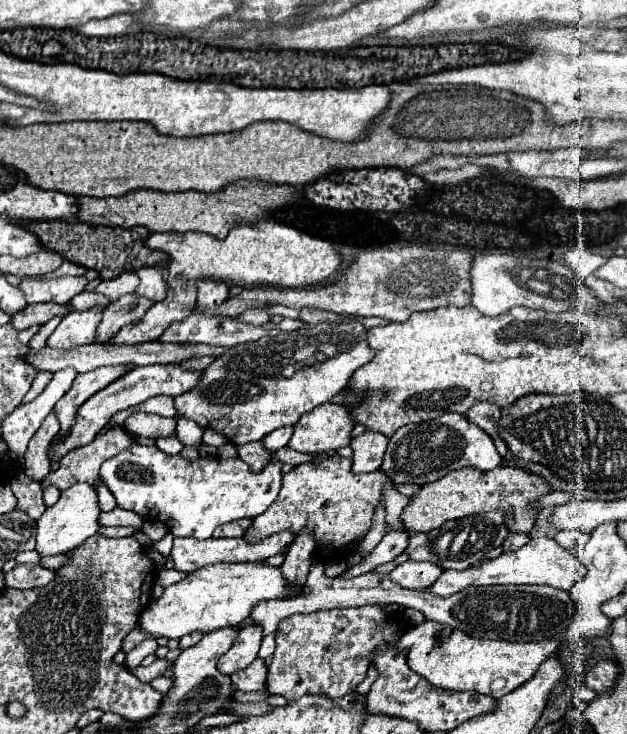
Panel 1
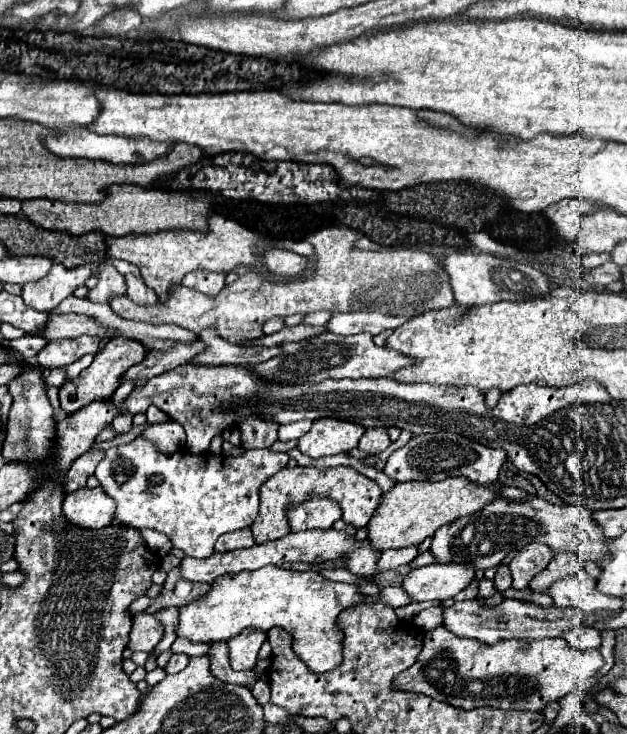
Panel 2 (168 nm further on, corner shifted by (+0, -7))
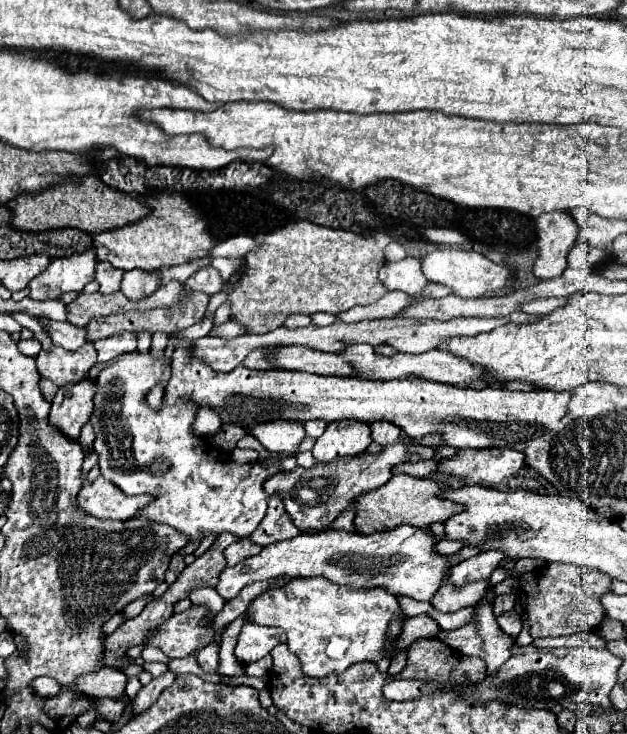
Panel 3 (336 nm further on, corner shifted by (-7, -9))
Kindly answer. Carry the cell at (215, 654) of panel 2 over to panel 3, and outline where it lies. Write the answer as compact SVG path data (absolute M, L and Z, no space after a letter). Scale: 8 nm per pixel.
M209 644L201 652L197 652L197 664L203 668L203 672L215 672L219 664L219 648L217 644Z

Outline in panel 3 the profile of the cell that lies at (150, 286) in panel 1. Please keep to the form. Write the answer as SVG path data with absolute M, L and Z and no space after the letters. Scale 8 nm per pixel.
M129 270L123 274L121 280L121 292L127 298L145 298L149 294L153 294L153 290L157 290L161 286L161 276L159 270L155 272L145 272L145 270Z

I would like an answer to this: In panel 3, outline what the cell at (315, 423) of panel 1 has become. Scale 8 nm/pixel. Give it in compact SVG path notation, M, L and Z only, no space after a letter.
M331 422L313 446L317 462L333 462L343 456L357 456L371 444L371 428L367 422Z

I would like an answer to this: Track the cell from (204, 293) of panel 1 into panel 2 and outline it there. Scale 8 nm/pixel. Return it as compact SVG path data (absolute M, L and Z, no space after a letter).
M194 270L184 276L182 286L198 290L210 298L218 296L218 292L224 288L224 278L226 274L222 272L210 272L210 270Z

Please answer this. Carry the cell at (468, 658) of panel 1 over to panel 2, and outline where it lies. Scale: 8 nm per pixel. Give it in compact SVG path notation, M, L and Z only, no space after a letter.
M444 626L424 634L422 658L394 679L394 688L452 704L456 708L472 710L482 706L540 710L550 700L562 698L574 688L592 690L598 686L594 674L602 666L598 650L576 650L564 638L546 640L502 640L494 646L480 640L458 638Z

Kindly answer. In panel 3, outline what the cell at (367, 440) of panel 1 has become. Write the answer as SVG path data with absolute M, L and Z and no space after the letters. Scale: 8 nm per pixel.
M379 420L379 422L373 422L371 424L371 436L373 436L373 442L381 444L381 446L389 446L393 442L397 442L401 434L401 428L387 422L387 420Z

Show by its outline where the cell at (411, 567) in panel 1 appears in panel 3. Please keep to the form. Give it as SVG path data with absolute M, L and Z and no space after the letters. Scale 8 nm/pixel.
M487 550L481 552L461 564L455 564L449 570L449 578L445 580L445 584L453 584L453 586L463 586L465 582L473 582L473 580L485 580L489 578L489 574L505 560L505 554L501 554L501 550Z

